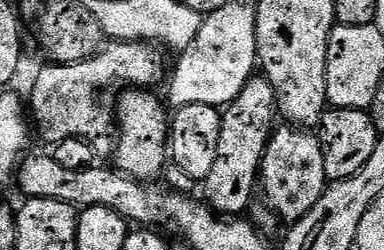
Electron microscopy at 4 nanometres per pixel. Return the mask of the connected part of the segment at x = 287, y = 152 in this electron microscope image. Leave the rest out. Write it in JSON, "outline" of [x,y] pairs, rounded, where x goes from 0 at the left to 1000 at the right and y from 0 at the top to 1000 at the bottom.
{"outline":[[[776,504],[719,508],[706,532],[706,560],[674,668],[672,748],[695,828],[729,884],[781,880],[794,872],[794,856],[805,856],[805,840],[815,840],[815,824],[826,824],[826,792],[836,792],[854,732],[828,540]]]}

